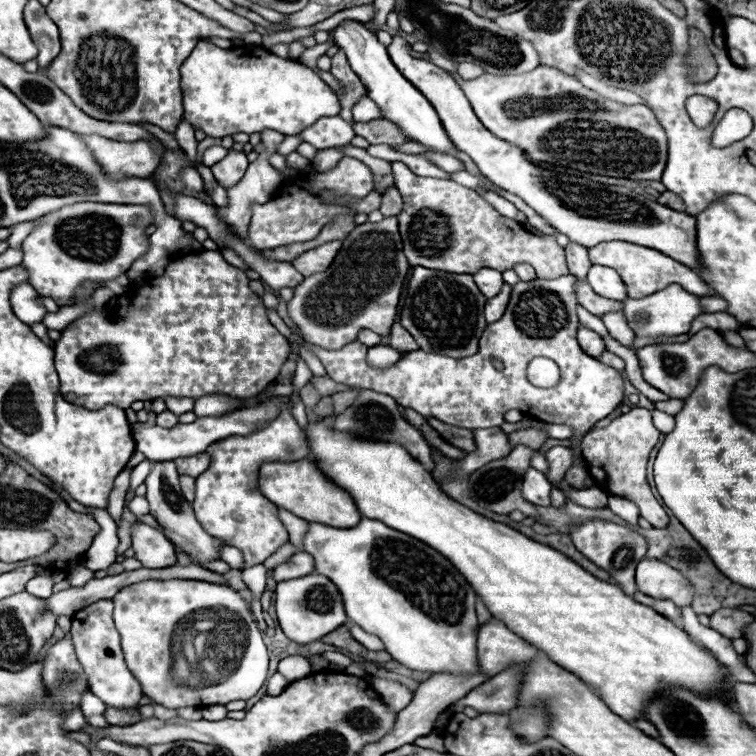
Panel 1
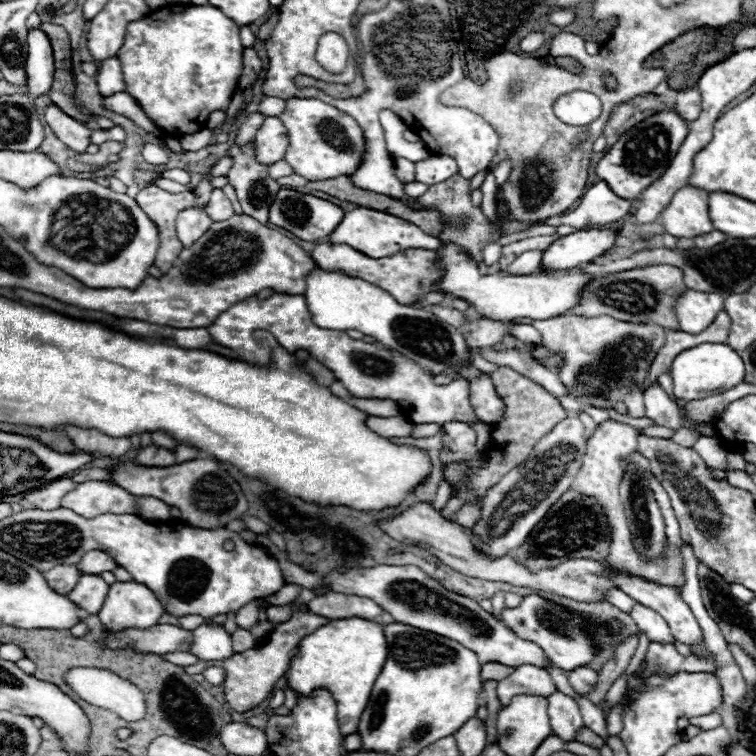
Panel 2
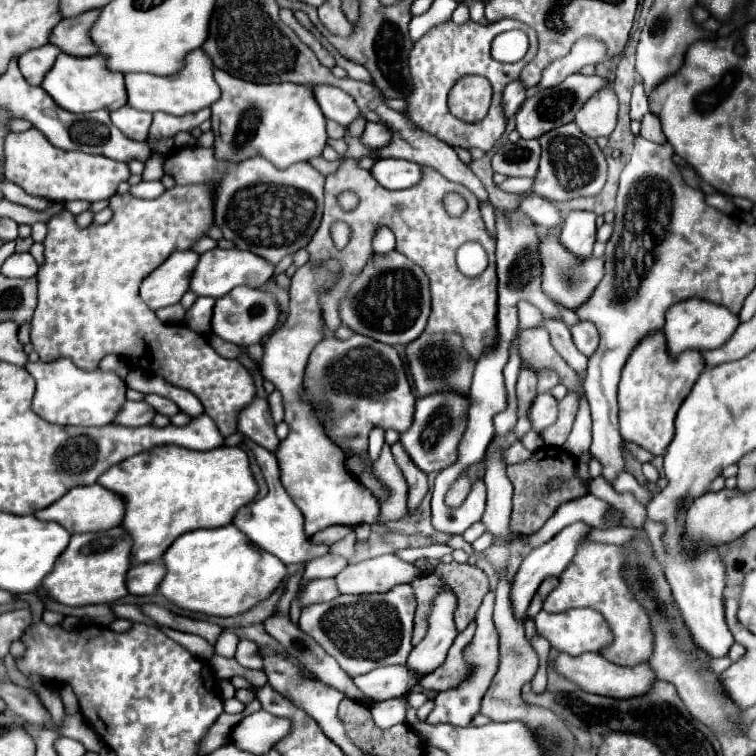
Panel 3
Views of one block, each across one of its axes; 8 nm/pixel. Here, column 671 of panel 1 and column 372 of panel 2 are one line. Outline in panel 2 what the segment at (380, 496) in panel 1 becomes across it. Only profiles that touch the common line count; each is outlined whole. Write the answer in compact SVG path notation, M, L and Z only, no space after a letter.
M364 618L330 620L330 624L320 626L300 642L300 648L292 658L286 676L290 686L298 694L308 694L318 686L328 688L336 696L340 728L348 736L358 730L360 716L368 704L372 686L376 682L376 676L382 672L386 658L388 642L382 624Z

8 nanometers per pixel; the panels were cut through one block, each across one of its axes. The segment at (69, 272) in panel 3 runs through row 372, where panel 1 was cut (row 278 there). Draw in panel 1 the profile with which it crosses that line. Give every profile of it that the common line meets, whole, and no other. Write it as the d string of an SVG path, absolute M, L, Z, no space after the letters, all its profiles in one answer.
M204 250L204 252L192 254L192 256L174 260L172 264L168 264L164 276L154 278L152 282L146 282L146 284L138 286L138 290L128 294L130 312L120 322L116 322L110 314L100 316L98 312L90 312L90 314L78 318L76 322L72 322L70 326L66 326L62 330L62 338L56 342L56 348L54 348L56 350L56 358L54 358L56 372L60 376L60 394L64 396L64 400L68 400L68 402L72 402L76 406L88 408L88 410L100 410L106 404L114 404L114 406L126 410L136 400L154 400L154 398L162 398L162 396L184 396L184 398L194 398L196 400L196 398L202 398L202 396L208 396L208 394L222 394L222 396L228 396L228 398L252 398L252 396L260 394L278 376L284 360L288 358L290 344L268 322L262 298L258 294L254 294L248 284L250 284L250 278L246 276L246 272L240 270L240 268L230 266L220 256L218 250Z

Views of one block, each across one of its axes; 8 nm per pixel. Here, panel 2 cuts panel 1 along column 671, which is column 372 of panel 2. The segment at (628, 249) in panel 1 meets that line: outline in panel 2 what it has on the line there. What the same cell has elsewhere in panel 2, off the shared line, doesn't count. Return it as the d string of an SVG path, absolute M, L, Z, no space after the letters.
M318 242L316 248L310 252L310 256L326 272L346 272L348 276L368 280L370 284L384 288L390 296L396 296L396 300L400 300L402 304L408 304L408 306L412 306L420 296L432 292L436 288L436 282L442 278L442 270L436 266L436 260L440 256L436 250L408 248L408 250L396 252L394 256L370 258L370 256L364 256L362 252L356 252L354 248L350 248L346 244Z

